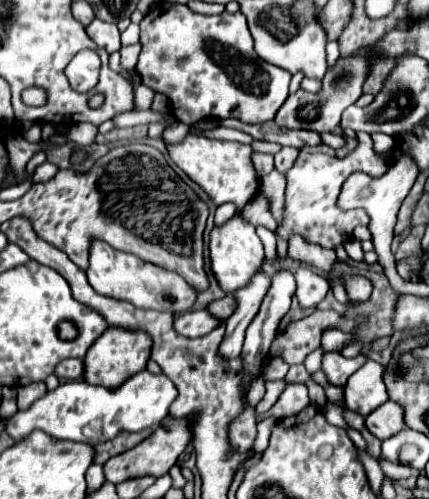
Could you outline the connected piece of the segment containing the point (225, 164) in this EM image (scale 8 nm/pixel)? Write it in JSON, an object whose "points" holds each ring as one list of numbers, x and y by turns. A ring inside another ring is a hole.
{"points":[[186,135,182,143,168,145,172,161,194,181,198,183,208,197,220,205,220,203,234,203,238,211,256,195,260,181,256,181,256,171,250,161,252,147,234,143,234,141,220,141,220,139,208,139,202,135]]}

